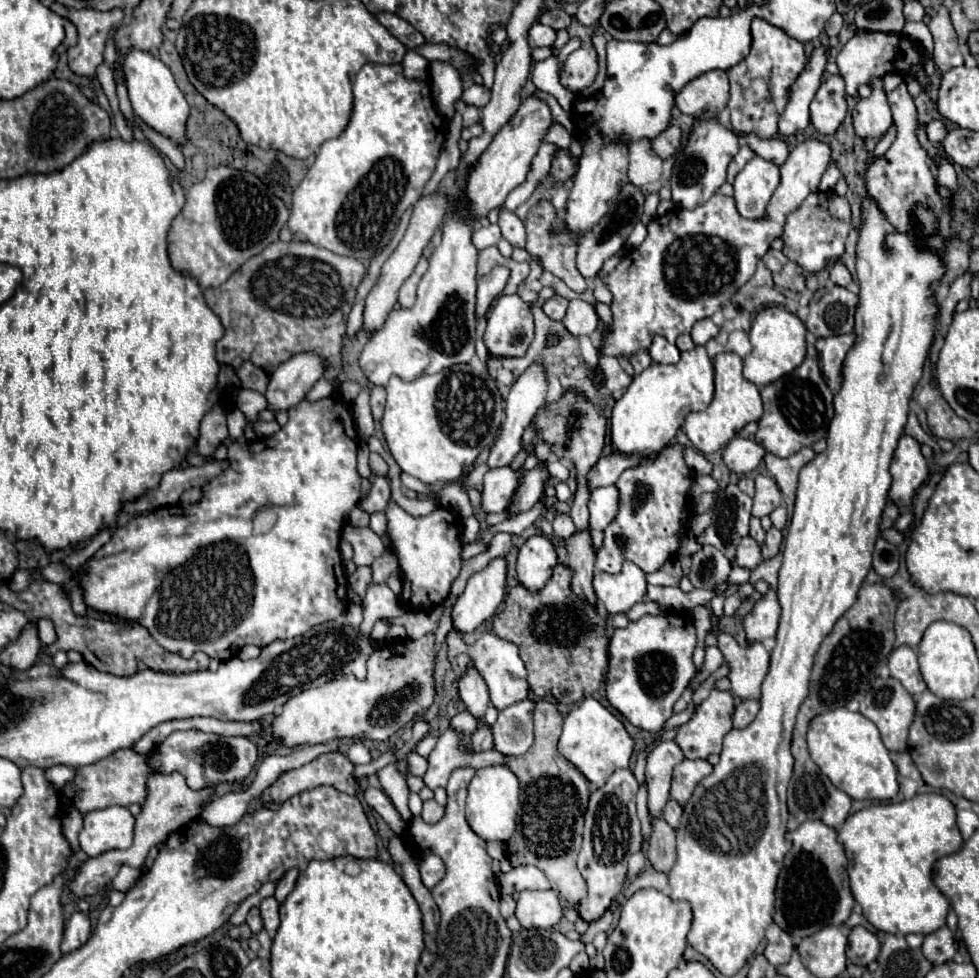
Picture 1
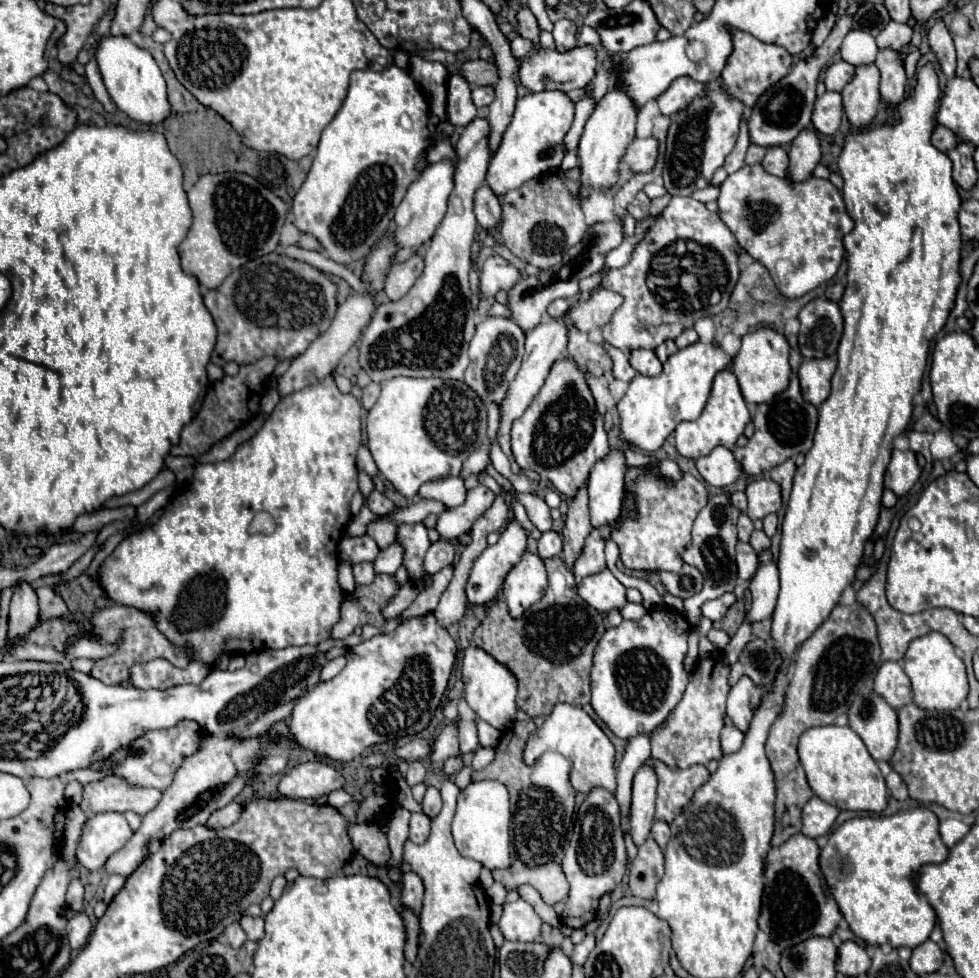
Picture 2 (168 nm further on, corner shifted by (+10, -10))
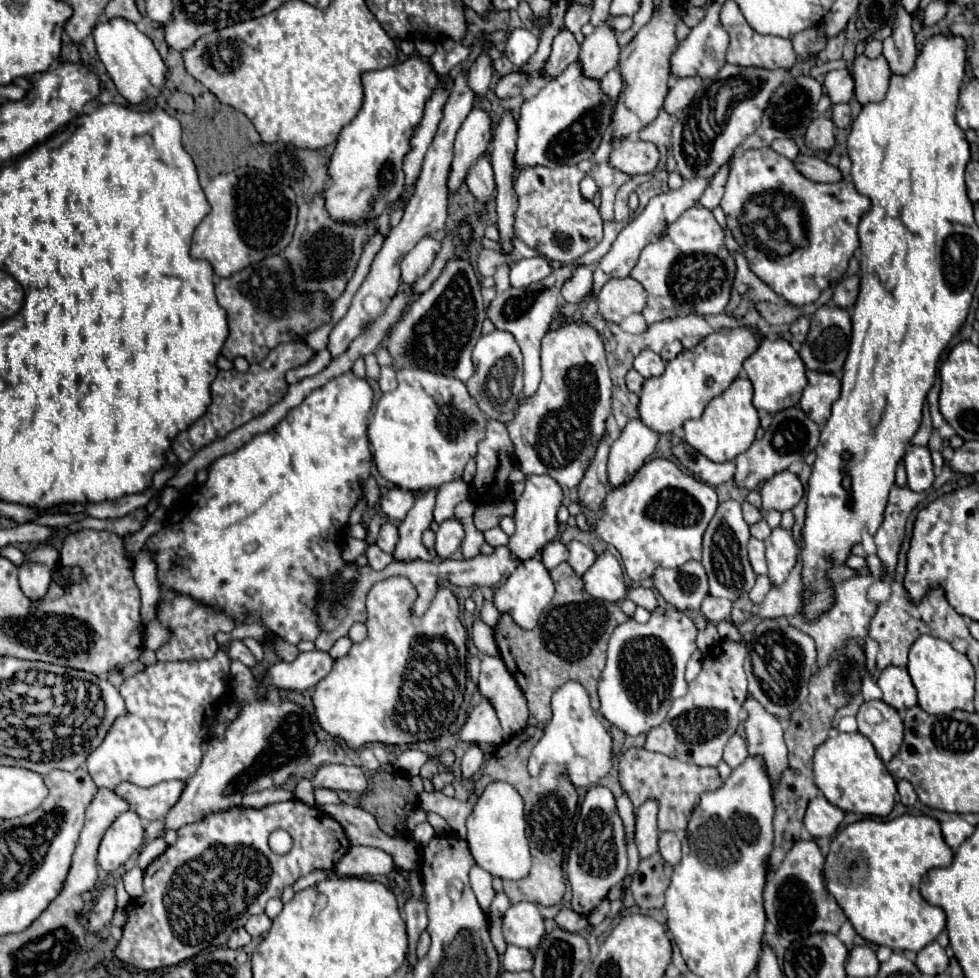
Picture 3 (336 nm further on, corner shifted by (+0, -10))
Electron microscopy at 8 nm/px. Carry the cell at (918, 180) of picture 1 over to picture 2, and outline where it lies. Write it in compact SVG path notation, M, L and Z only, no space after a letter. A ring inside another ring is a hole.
M879 50L875 64L881 70L881 98L891 110L895 110L903 100L903 90L907 84L905 68L897 60L897 52L893 50Z

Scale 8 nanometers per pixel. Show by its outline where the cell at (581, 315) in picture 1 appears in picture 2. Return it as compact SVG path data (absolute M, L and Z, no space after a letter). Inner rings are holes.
M597 290L591 294L589 300L571 306L567 318L579 332L585 332L592 338L597 336L598 339L603 326L611 320L611 314L619 306L621 306L621 296L609 290Z

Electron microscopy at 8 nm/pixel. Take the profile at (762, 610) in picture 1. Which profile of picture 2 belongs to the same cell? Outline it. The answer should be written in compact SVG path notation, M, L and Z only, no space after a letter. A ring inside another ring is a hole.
M763 552L759 558L759 570L751 578L751 594L753 602L745 620L749 624L755 624L771 618L779 594L779 572L771 560L771 552Z

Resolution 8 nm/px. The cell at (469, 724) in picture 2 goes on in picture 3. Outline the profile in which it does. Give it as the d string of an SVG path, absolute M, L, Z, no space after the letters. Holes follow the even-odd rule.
M471 746L465 752L465 756L461 758L461 774L463 774L463 780L473 780L477 776L477 772L481 770L483 762L485 762L483 752L477 746Z

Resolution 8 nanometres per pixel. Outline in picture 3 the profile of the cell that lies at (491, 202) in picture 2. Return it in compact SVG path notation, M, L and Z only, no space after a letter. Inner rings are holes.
M479 156L477 162L467 170L465 174L465 182L469 186L469 190L473 192L473 196L479 202L489 202L493 190L495 190L495 180L493 180L493 170L491 170L491 162L487 156Z

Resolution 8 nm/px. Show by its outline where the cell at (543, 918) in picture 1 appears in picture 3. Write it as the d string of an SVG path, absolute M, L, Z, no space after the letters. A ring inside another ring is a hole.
M517 902L503 914L503 936L507 944L533 950L545 934L543 916L531 902Z

